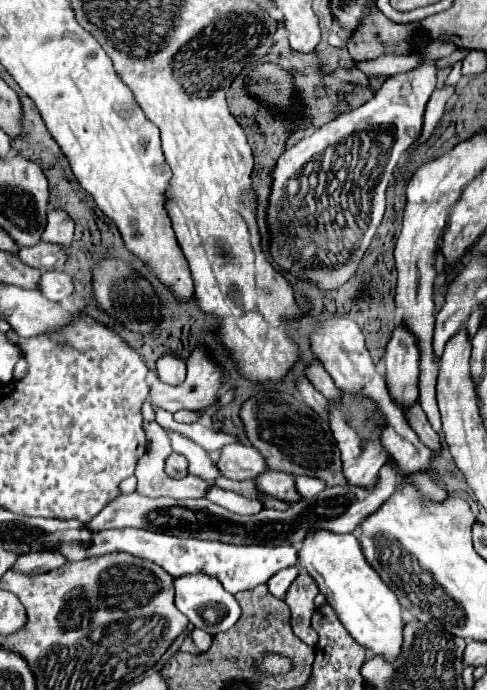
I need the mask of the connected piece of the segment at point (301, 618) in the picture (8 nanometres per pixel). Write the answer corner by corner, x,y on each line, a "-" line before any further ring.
301,571
285,595
285,603
291,609
293,633
311,647
317,645
317,631
311,627
311,617
315,611
313,599
317,597
317,593
319,593
319,589
317,589
317,583
313,581
313,577
307,575
305,571

